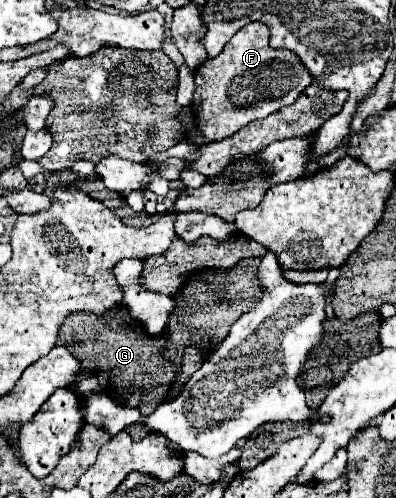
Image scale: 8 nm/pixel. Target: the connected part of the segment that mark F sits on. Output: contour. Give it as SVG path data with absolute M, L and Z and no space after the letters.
M255 22L243 26L217 58L209 58L195 70L195 96L191 108L199 118L199 126L211 140L233 136L245 124L265 118L283 106L291 106L299 94L311 84L313 76L305 64L285 48L269 46L269 30Z

